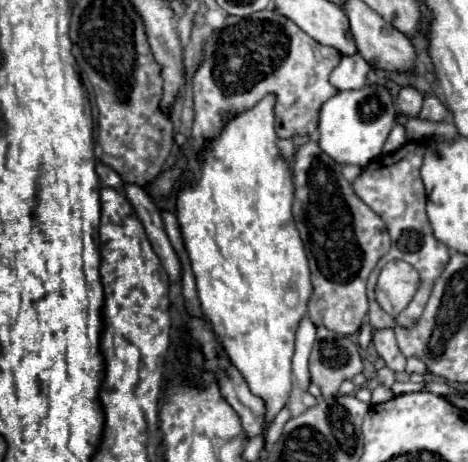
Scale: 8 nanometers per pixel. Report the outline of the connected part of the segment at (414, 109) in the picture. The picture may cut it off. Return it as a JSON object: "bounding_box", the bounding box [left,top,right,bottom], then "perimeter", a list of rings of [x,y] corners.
{"bounding_box":[396,86,422,116],"perimeter":[[[404,86],[400,92],[398,92],[398,98],[396,98],[396,106],[402,114],[406,116],[418,116],[420,108],[422,108],[422,94],[412,88],[412,86]]]}

